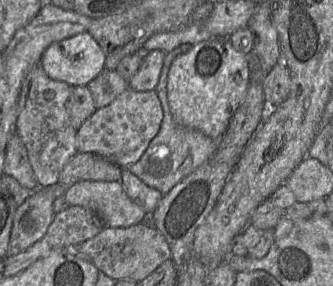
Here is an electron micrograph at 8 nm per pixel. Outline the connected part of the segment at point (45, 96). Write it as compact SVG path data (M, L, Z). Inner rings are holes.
M41 65L35 66L22 82L18 99L16 134L23 142L39 187L52 186L59 182L64 166L78 152L77 130L69 120L67 102L72 86L63 81L53 80Z

